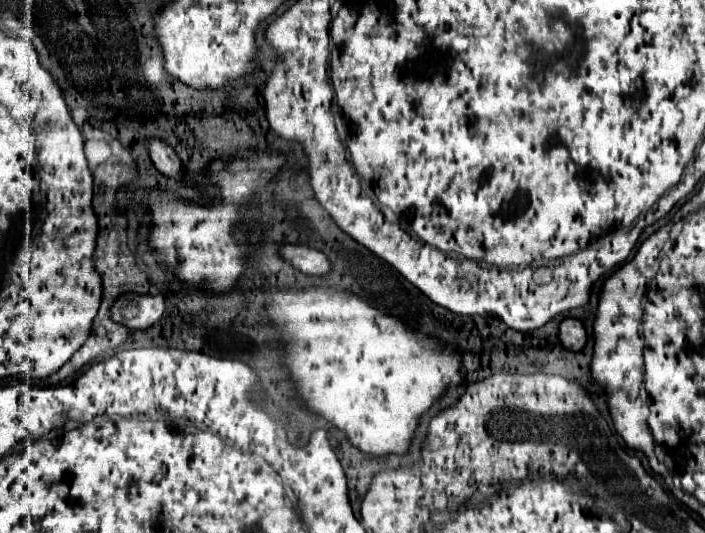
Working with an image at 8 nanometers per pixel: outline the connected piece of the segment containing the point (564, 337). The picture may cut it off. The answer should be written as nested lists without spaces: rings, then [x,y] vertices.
[[[567,318],[559,326],[559,338],[567,350],[581,352],[587,344],[587,332],[577,318]]]

